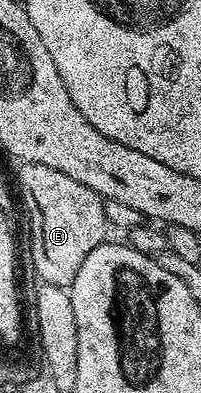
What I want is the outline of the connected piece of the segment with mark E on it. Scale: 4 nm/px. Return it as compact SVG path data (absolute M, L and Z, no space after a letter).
M20 163L18 167L17 192L22 207L23 204L27 207L27 220L31 223L31 264L42 283L70 289L73 278L77 278L77 270L81 270L81 262L85 262L85 258L89 258L89 254L93 254L93 250L97 250L97 246L108 239L109 225L103 209L104 199L89 190L89 186L81 186L77 178L69 178L69 174L61 174L61 170L53 170L53 166Z

